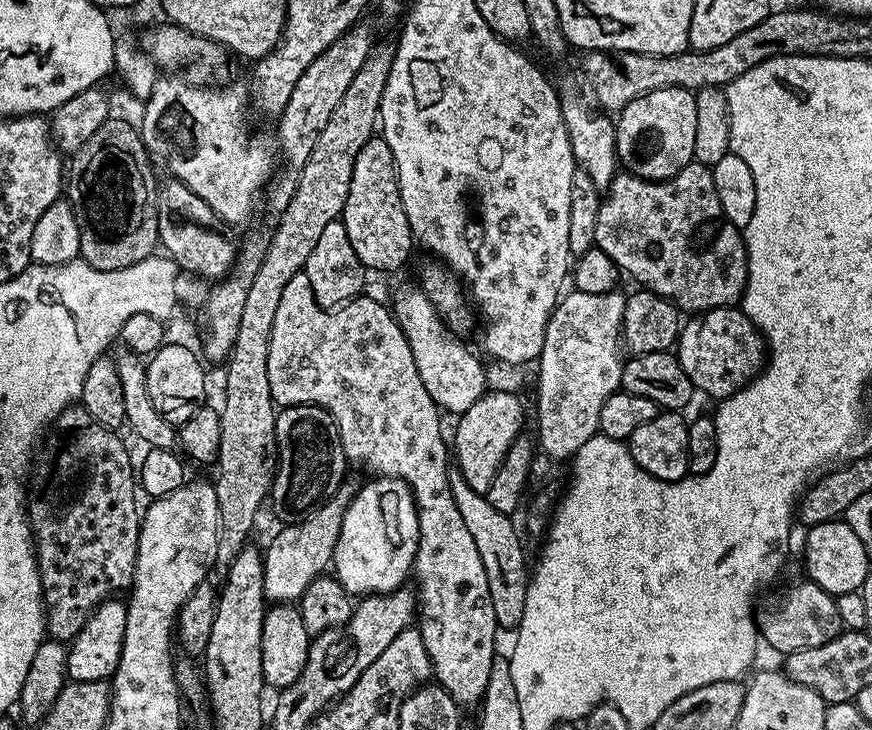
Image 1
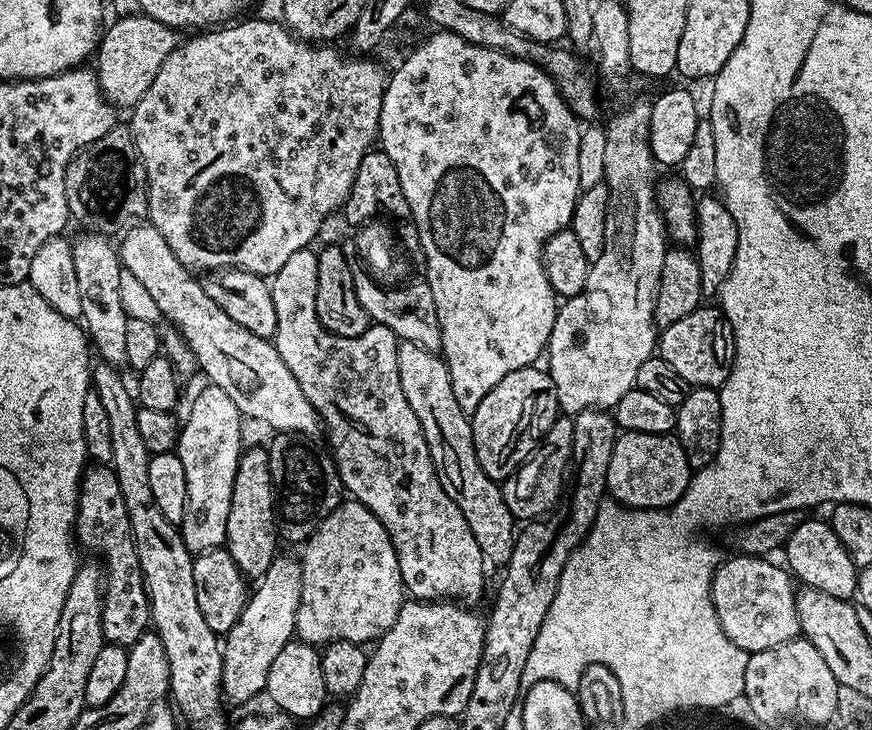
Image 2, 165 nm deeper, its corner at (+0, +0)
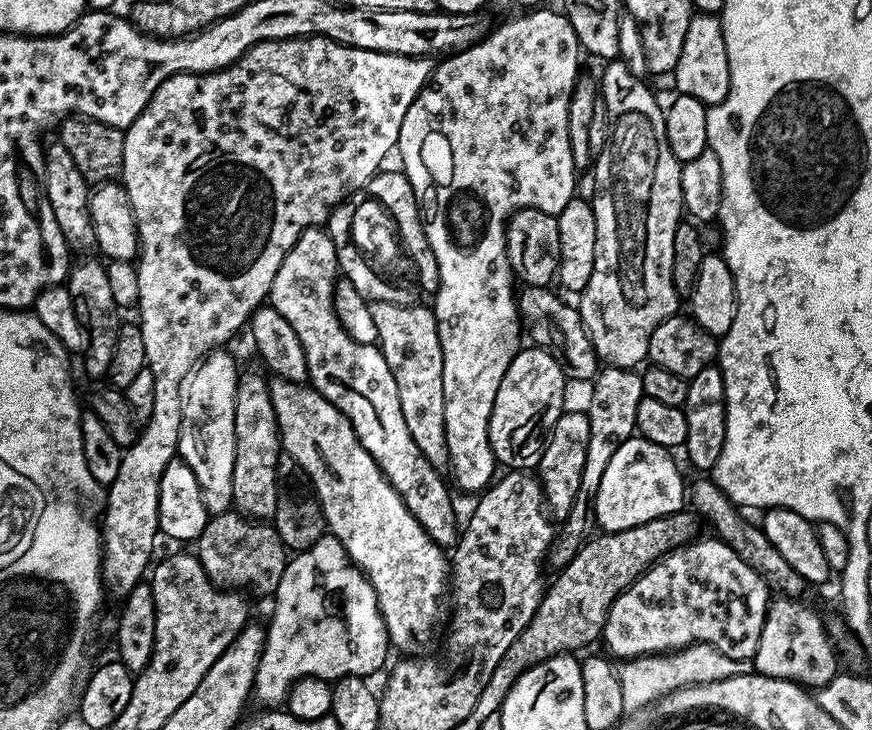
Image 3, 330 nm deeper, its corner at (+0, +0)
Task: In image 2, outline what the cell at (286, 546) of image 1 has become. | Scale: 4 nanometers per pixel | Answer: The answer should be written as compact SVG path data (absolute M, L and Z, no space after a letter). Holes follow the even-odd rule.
M284 554L277 555L270 562L270 570L266 570L266 574L260 577L255 588L242 610L240 621L222 640L222 696L229 705L240 704L259 692L261 695L267 689L270 665L274 663L274 658L278 658L282 646L293 639L302 588L300 560L291 560Z

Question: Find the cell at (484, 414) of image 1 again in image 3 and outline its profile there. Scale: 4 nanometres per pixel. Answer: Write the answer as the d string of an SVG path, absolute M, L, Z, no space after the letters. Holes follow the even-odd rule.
M524 346L510 362L490 414L490 446L497 465L508 470L532 470L539 465L546 437L565 411L565 369L547 348Z

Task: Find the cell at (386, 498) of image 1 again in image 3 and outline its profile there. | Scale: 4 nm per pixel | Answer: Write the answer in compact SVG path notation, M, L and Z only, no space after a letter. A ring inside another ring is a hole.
M325 534L312 548L289 559L275 600L256 671L254 696L264 703L261 705L283 705L294 682L303 676L329 682L344 676L372 678L384 663L389 663L388 631L378 610L378 598L335 536Z

